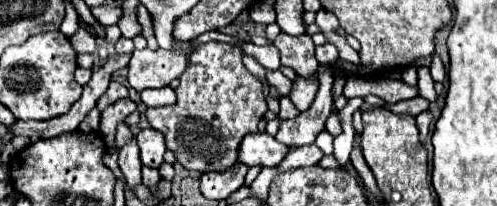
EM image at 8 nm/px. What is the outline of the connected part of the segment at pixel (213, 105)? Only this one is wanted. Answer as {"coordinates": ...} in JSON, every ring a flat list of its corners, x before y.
{"coordinates":[[225,42,197,46,189,58,189,68,175,88,177,102,161,108,147,108,151,128,165,136,167,148,189,170,225,170,237,162,237,148,245,134,257,132,257,124,267,112,261,82,243,66,241,48]]}

